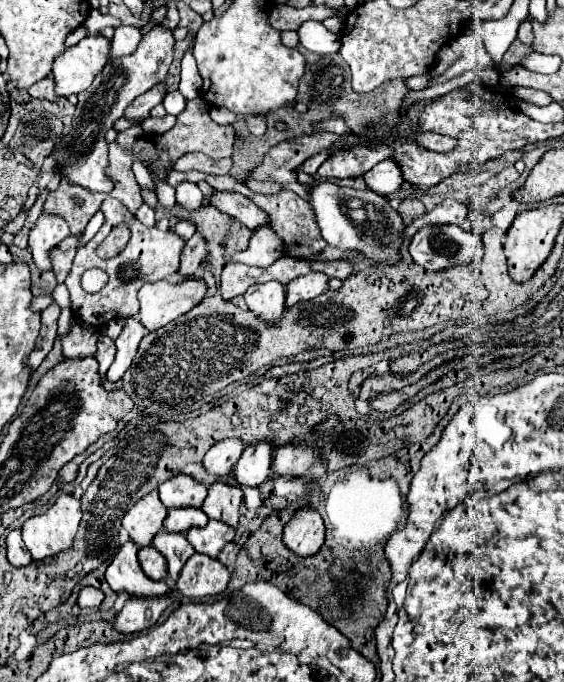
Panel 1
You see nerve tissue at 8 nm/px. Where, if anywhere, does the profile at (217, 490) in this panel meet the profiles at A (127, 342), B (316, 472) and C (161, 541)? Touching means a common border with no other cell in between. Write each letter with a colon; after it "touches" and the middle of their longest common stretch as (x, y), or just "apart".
A: apart
B: apart
C: apart

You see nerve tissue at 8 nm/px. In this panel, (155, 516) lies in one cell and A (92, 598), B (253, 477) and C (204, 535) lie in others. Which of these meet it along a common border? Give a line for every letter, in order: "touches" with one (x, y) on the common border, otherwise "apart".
A: apart
B: apart
C: apart

